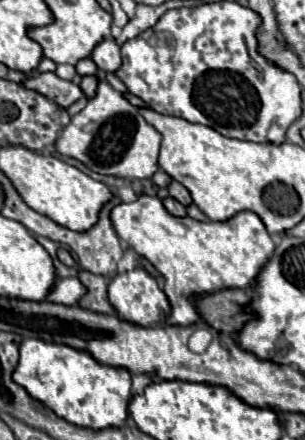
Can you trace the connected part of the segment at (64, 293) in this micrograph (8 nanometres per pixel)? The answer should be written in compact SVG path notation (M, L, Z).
M59 278L51 286L47 300L65 304L65 306L75 306L79 296L83 296L83 292L87 292L87 290L83 288L83 284L79 284L79 278Z

